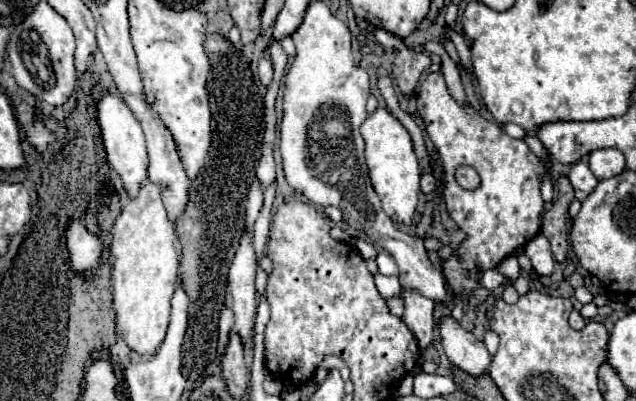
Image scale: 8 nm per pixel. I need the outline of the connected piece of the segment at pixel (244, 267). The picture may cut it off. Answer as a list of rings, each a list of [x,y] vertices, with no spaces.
[[[248,230],[242,232],[240,246],[236,250],[236,256],[230,266],[228,284],[224,303],[230,307],[234,300],[232,312],[234,312],[234,328],[242,336],[244,346],[250,346],[250,338],[254,334],[254,316],[256,316],[256,288],[254,288],[254,276],[256,276],[256,252],[252,244],[252,236]]]

